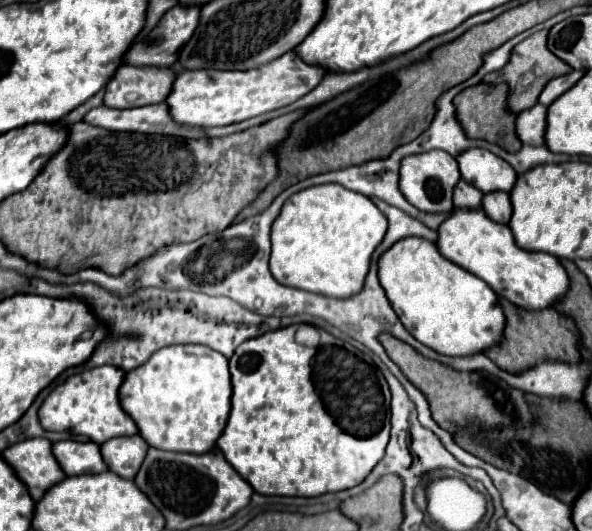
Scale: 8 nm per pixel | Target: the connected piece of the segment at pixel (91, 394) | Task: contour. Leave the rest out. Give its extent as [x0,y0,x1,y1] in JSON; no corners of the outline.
[38,366,138,444]

